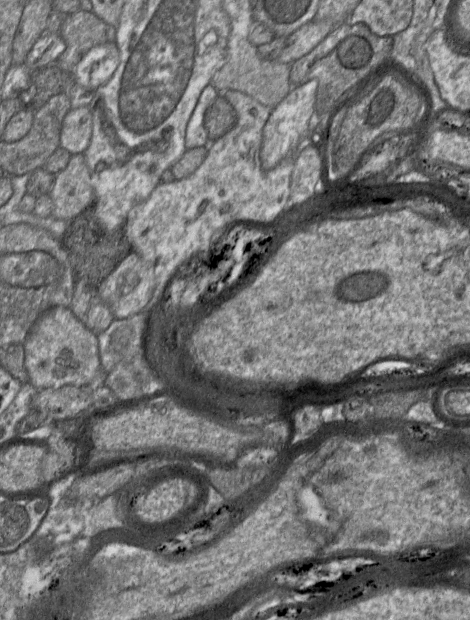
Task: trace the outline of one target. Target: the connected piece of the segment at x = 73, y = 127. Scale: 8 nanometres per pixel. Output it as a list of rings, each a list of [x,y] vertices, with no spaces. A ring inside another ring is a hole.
[[[88,106],[71,108],[65,115],[61,132],[60,147],[71,155],[85,153],[92,135],[92,113]]]

